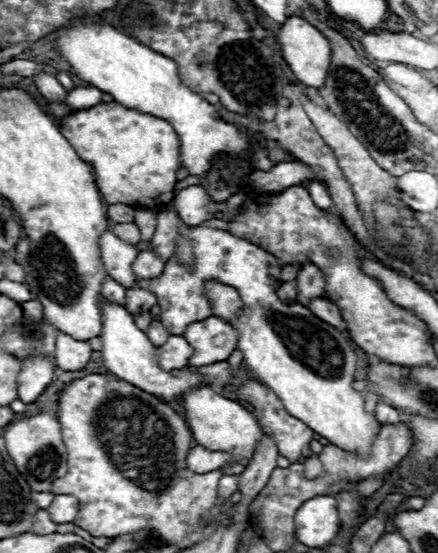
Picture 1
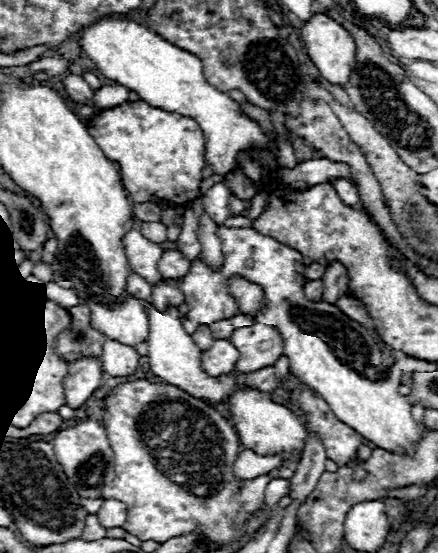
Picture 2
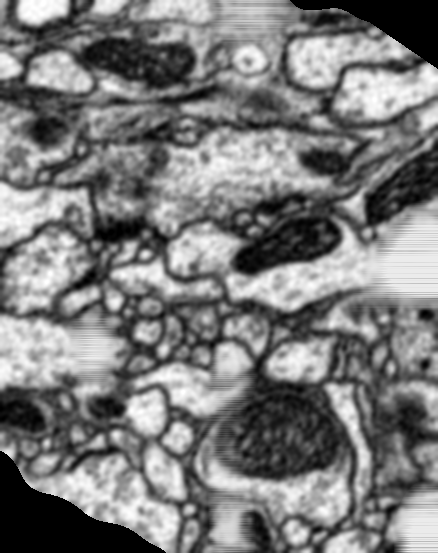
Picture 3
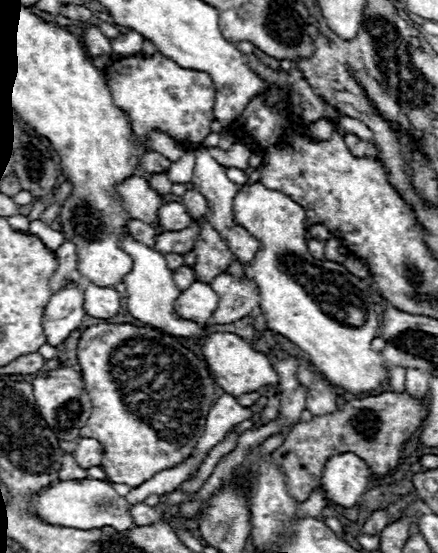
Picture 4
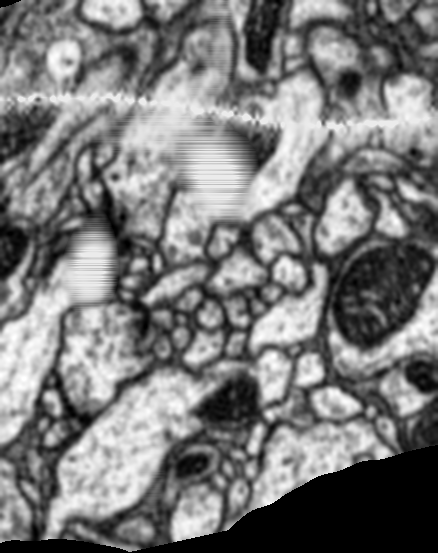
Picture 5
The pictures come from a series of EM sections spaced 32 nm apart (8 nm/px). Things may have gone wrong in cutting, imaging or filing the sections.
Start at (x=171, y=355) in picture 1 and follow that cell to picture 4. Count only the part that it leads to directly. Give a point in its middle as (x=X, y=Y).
(x=197, y=305)

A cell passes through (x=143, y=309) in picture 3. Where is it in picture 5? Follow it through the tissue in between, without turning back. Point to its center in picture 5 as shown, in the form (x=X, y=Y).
(x=191, y=298)

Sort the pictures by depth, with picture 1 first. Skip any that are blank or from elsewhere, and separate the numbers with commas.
1, 2, 5, 4, 3

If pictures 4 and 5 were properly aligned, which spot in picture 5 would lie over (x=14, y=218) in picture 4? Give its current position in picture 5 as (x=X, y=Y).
(x=249, y=473)

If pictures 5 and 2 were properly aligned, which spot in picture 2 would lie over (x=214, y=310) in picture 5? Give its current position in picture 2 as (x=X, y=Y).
(x=174, y=270)

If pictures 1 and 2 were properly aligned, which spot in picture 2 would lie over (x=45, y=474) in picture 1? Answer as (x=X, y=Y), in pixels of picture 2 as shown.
(x=93, y=479)

